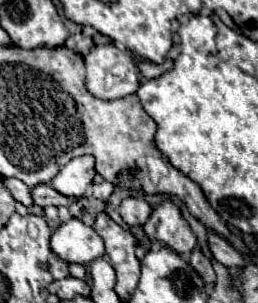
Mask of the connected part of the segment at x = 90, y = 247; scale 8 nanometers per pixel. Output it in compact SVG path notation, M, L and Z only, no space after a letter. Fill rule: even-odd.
M79 218L61 224L51 236L51 250L67 264L91 264L105 254L101 236Z

